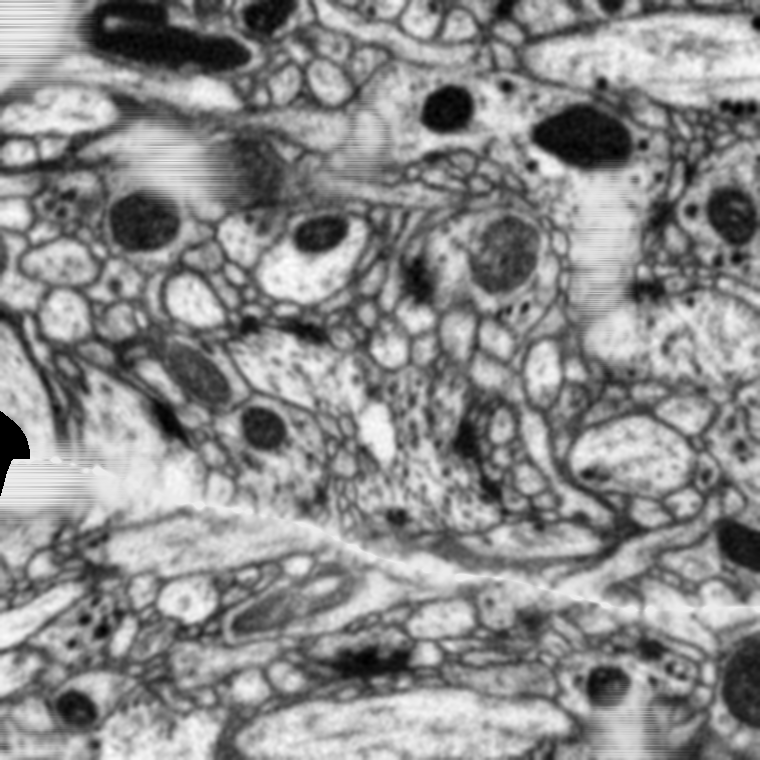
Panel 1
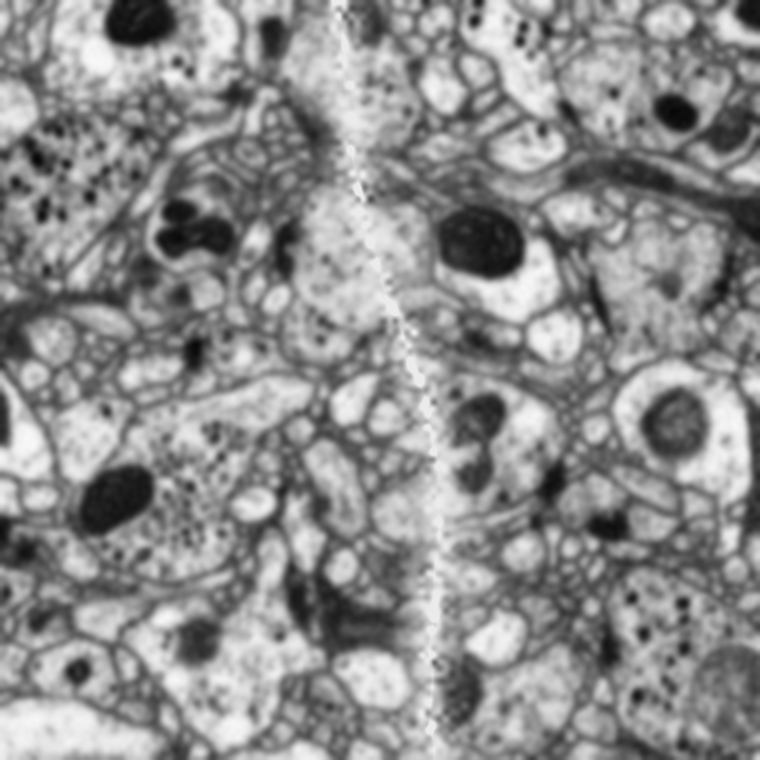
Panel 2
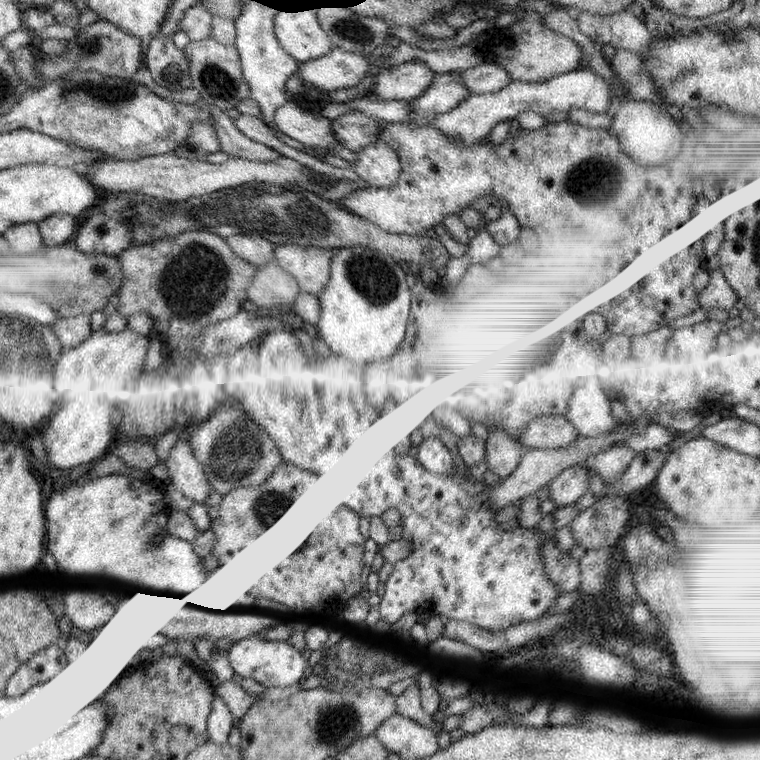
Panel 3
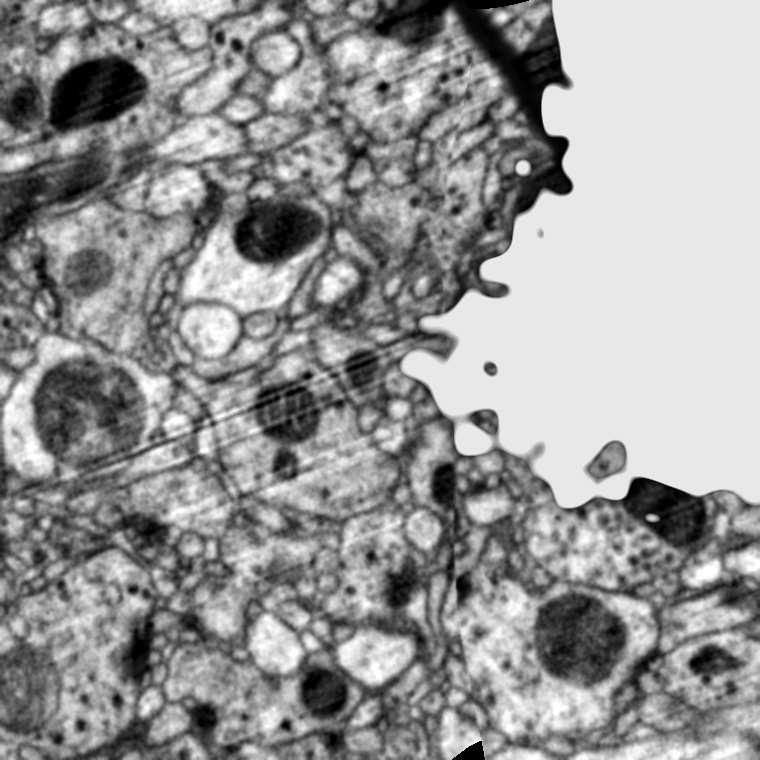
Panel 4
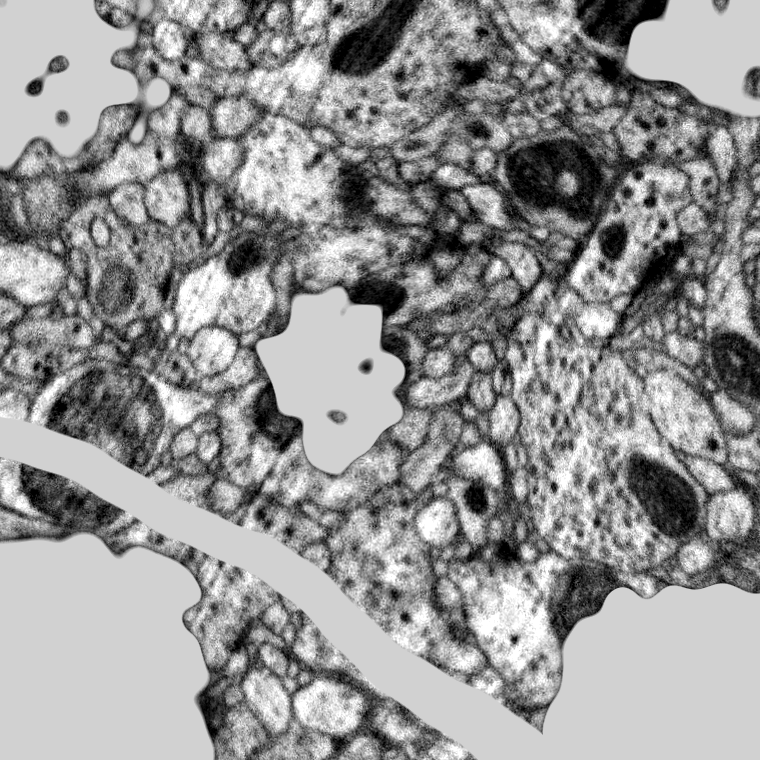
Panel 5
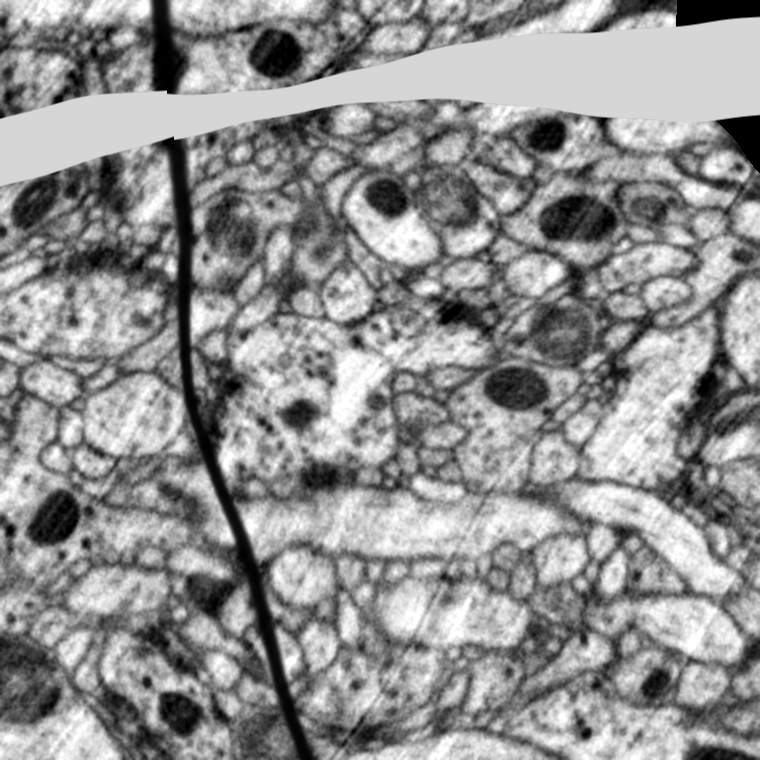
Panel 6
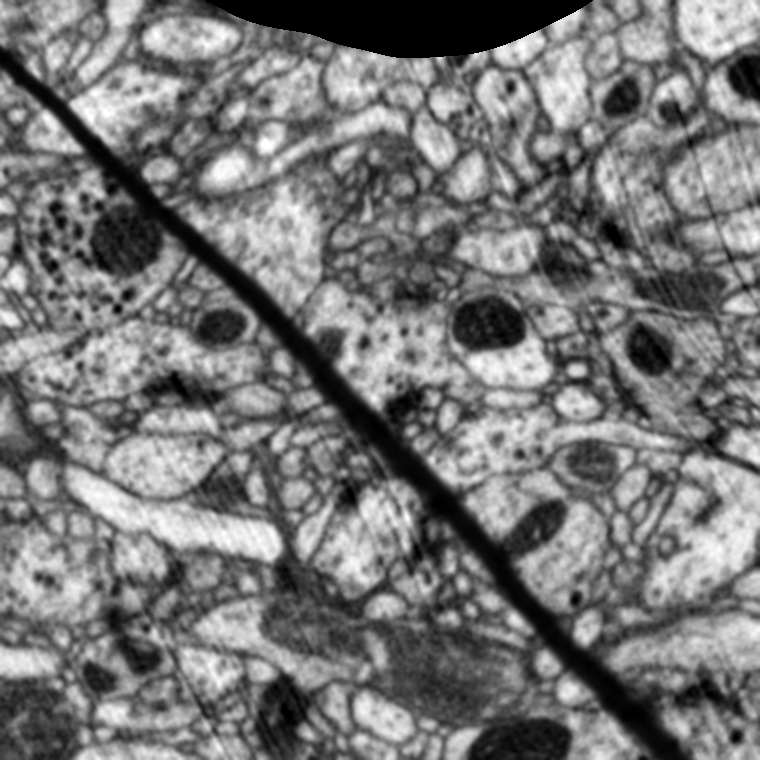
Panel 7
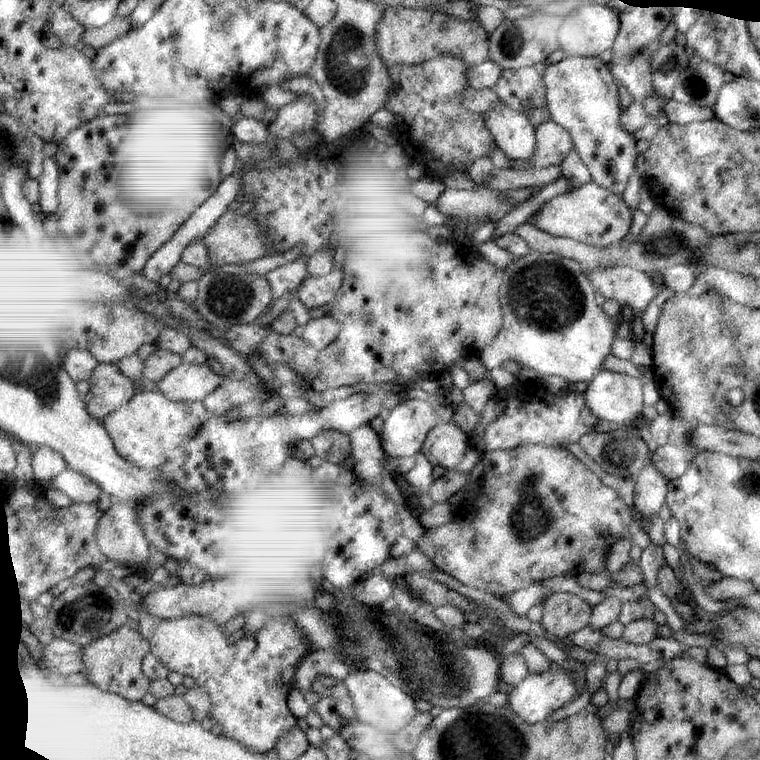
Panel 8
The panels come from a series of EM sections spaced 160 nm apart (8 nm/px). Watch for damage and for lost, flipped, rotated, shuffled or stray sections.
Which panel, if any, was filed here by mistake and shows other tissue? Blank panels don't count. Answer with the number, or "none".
none

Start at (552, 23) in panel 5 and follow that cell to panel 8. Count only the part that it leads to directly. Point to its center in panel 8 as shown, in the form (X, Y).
(210, 39)

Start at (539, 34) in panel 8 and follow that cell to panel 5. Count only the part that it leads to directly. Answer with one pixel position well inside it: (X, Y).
(309, 8)

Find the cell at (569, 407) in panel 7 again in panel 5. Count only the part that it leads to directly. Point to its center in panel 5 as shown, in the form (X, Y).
(212, 350)

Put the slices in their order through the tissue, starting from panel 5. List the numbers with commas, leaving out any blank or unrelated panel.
5, 4, 2, 8, 7, 3, 1, 6

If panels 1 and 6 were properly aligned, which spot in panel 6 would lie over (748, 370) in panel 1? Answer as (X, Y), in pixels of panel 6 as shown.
(1, 343)

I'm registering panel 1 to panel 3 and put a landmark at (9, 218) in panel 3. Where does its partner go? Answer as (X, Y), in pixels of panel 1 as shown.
(7, 127)

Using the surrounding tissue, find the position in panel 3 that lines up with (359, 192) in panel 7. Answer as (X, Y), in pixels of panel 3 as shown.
(508, 173)

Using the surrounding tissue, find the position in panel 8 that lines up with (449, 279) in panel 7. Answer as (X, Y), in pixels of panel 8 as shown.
(502, 240)

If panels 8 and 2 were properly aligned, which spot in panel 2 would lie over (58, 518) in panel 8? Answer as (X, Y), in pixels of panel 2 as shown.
(17, 532)

